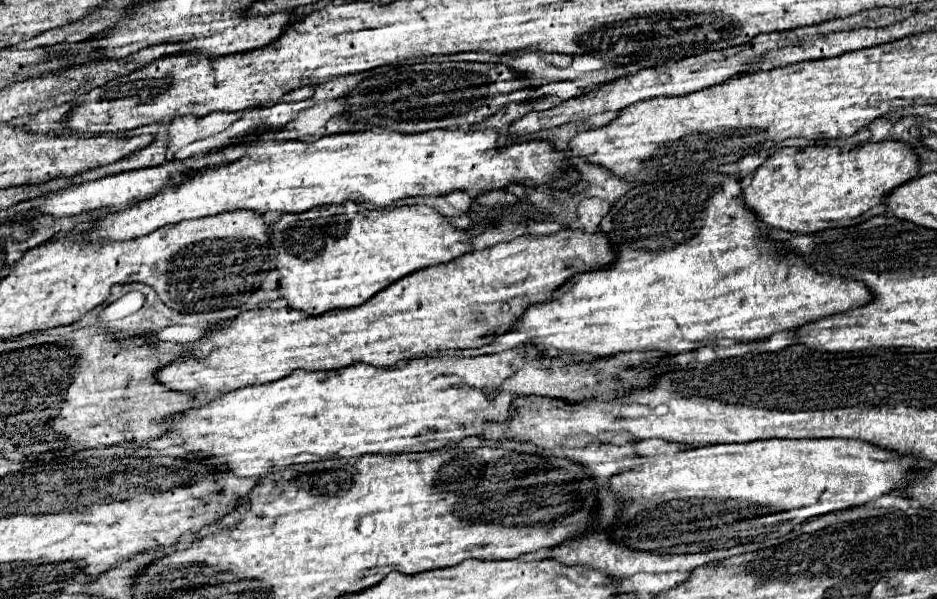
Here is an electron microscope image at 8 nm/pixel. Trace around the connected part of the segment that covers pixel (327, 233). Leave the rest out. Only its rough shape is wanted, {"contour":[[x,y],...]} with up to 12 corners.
{"contour":[[318,206],[270,228],[290,308],[360,306],[472,250],[430,206]]}

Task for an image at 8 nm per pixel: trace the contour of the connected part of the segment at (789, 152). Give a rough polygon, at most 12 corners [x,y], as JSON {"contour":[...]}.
{"contour":[[898,140],[780,148],[744,188],[762,224],[814,234],[886,212],[920,176]]}

